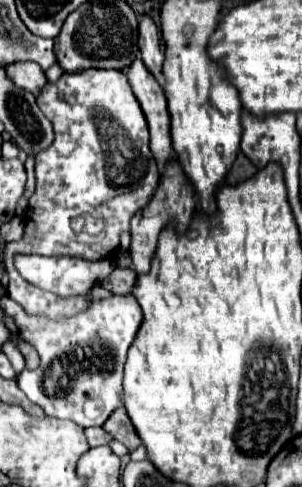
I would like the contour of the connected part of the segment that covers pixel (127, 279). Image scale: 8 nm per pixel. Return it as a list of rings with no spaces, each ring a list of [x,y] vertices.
[[[114,268],[114,272],[102,282],[104,288],[108,288],[112,294],[120,294],[120,296],[130,296],[132,288],[136,284],[136,274],[134,270],[122,270],[122,268]]]

